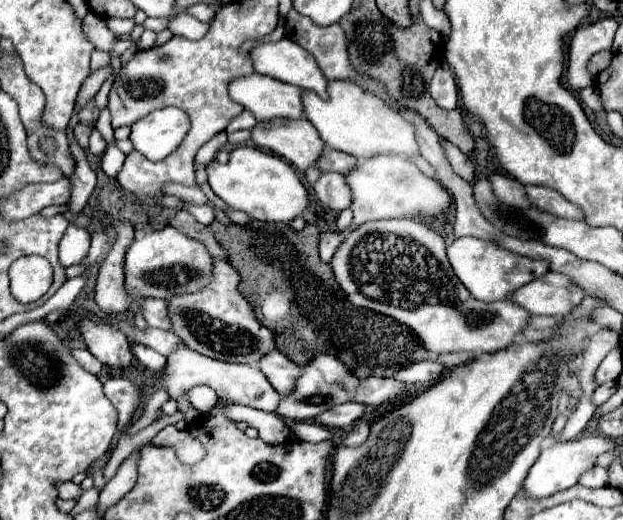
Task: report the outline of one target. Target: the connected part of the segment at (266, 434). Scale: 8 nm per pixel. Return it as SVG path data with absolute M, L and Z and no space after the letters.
M235 404L225 409L221 409L215 405L208 413L204 413L204 415L216 413L220 410L232 420L236 420L237 422L245 421L252 427L255 427L260 432L260 438L266 444L270 444L270 446L280 446L280 444L288 442L288 438L290 438L286 422L280 416L276 416L274 412L270 414L270 412Z

